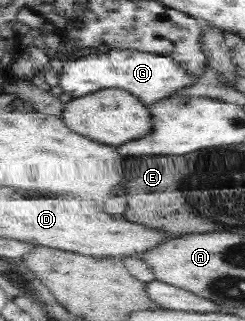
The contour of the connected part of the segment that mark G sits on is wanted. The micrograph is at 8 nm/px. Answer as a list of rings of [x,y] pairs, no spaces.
[[[110,49],[100,54],[88,54],[84,58],[61,55],[62,68],[58,85],[62,93],[72,99],[89,95],[102,89],[118,88],[127,91],[147,107],[157,100],[176,97],[176,91],[183,87],[190,87],[199,80],[194,74],[189,74],[179,62],[173,58],[157,56],[156,53],[142,53],[133,49]]]

